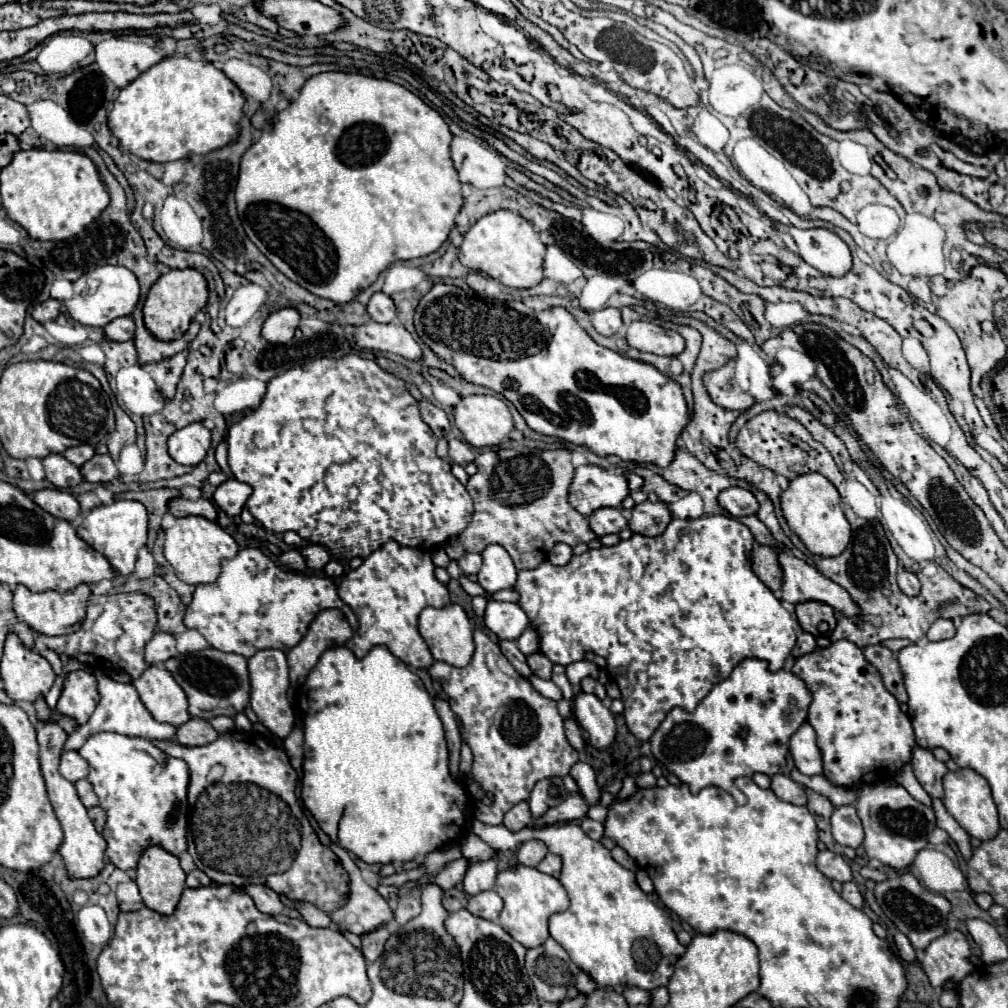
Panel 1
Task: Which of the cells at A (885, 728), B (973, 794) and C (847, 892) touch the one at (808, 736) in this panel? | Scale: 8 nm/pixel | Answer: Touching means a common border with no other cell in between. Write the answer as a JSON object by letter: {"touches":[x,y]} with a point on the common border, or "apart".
{"A":{"touches":[817,745]},"B":"apart","C":"apart"}

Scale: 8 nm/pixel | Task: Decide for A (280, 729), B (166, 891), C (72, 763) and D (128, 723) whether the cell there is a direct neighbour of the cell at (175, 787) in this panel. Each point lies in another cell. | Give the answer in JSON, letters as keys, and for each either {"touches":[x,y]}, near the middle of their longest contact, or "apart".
{"A":"apart","B":{"touches":[150,847]},"C":{"touches":[85,761]},"D":{"touches":[117,733]}}

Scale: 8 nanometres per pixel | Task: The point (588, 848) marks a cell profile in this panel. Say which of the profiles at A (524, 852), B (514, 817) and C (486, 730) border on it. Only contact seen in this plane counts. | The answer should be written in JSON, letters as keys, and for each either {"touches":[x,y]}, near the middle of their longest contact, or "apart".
{"A":{"touches":[537,839]},"B":{"touches":[514,831]},"C":{"touches":[485,822]}}

